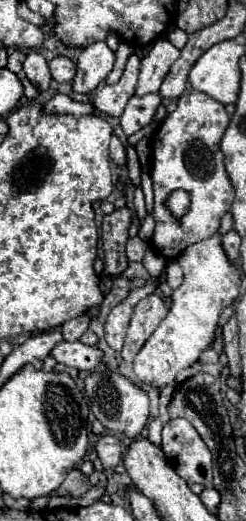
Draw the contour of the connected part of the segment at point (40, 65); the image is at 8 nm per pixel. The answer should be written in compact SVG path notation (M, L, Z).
M28 50L26 60L24 60L24 74L26 78L38 86L38 90L48 90L50 88L50 70L48 70L48 62L44 60L44 56L38 50Z

